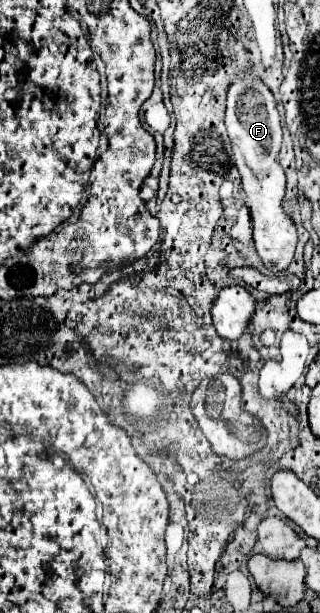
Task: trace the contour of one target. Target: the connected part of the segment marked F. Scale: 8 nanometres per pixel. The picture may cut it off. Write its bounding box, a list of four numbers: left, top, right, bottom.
[226,73,298,273]

